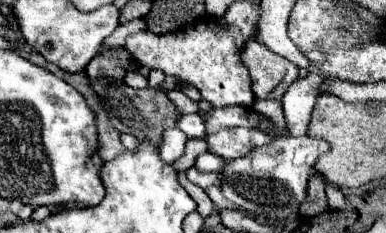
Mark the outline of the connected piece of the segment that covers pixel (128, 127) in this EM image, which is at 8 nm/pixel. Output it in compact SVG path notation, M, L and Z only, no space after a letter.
M96 78L90 80L92 90L98 94L112 126L118 132L128 132L140 140L150 140L154 144L162 142L162 132L170 126L176 126L178 120L178 112L174 108L174 104L168 100L166 92L162 90L154 90L154 88L130 88L124 80L116 80L116 78Z

